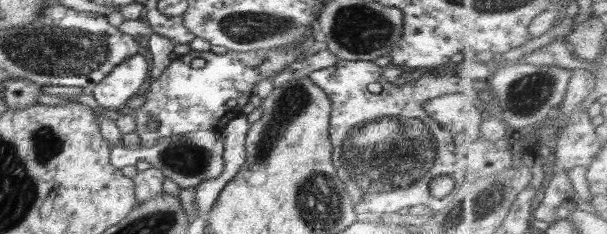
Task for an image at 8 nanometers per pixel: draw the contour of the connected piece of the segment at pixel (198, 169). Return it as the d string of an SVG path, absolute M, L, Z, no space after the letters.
M211 130L192 131L183 135L170 135L160 139L155 145L129 149L121 141L115 143L110 149L111 165L117 169L122 169L127 165L133 165L138 161L146 161L153 167L160 169L166 177L172 179L181 189L195 187L203 180L216 178L221 175L225 161L223 160L224 139L220 132Z

